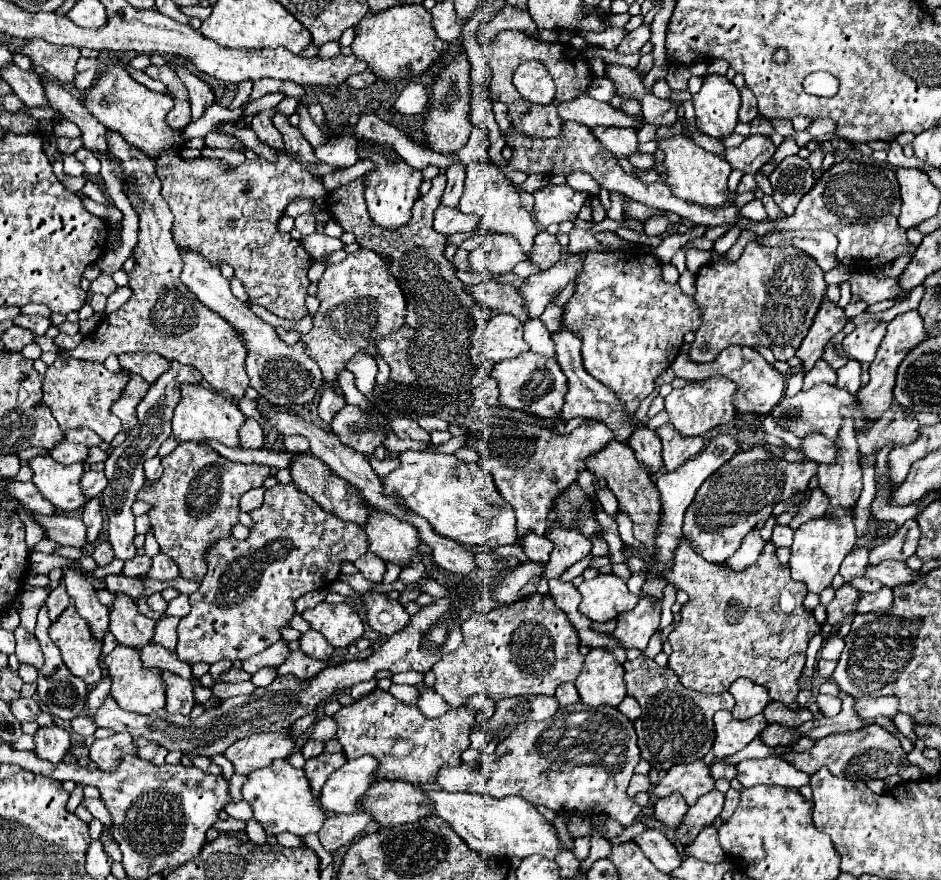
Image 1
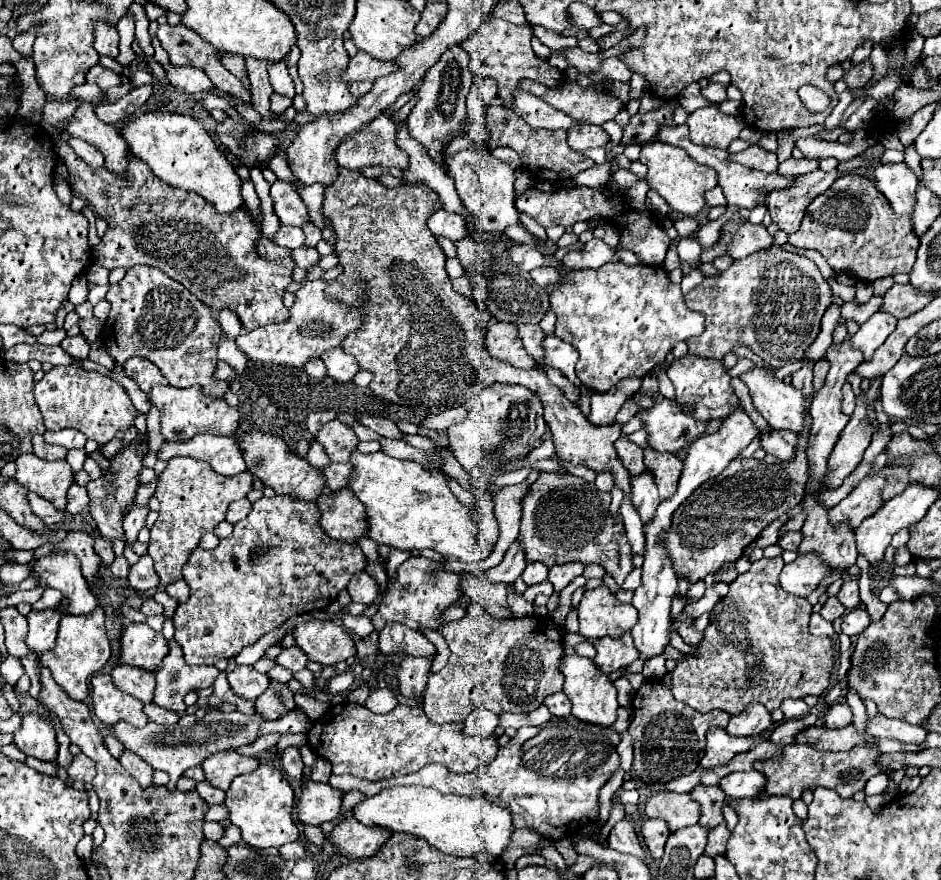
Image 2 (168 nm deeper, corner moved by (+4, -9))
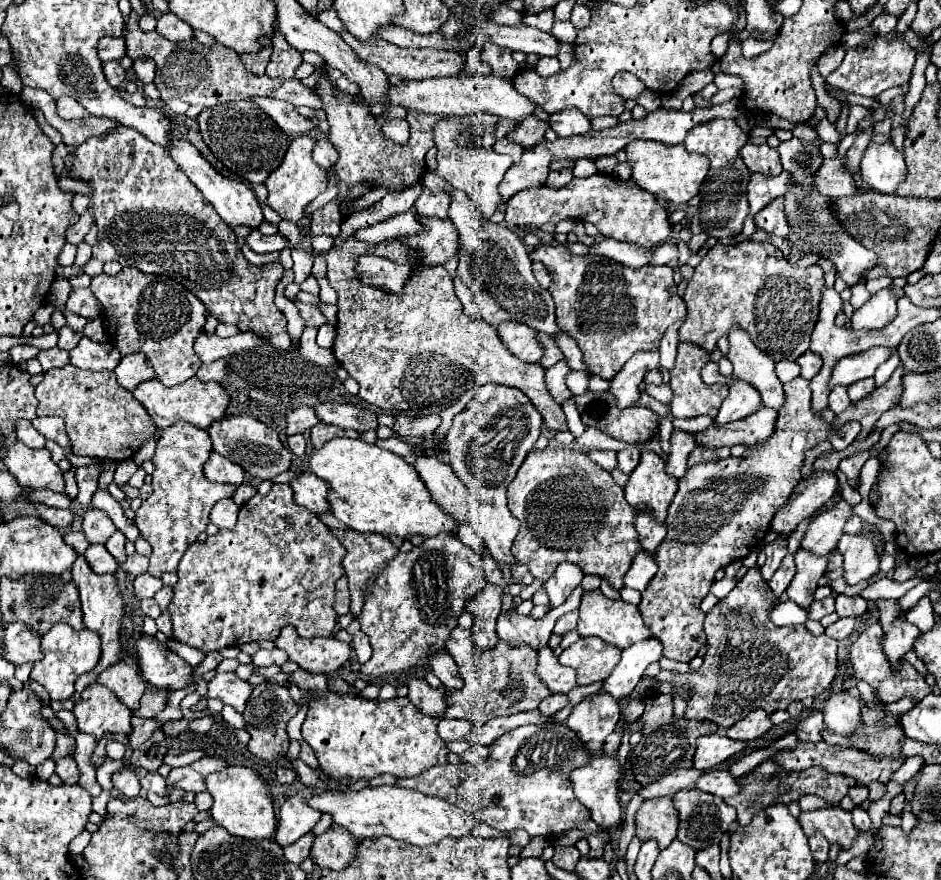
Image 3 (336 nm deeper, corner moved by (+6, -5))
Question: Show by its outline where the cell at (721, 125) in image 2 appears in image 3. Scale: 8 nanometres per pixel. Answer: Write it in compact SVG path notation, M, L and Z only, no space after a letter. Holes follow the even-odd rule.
M710 120L704 124L696 124L686 140L684 146L688 152L704 154L710 160L710 172L700 188L700 206L698 214L692 218L690 230L694 234L708 234L714 238L724 238L728 234L740 234L744 218L748 216L748 200L744 192L744 184L748 184L750 172L744 166L738 150L748 142L748 136L742 132L742 128L736 124L736 120Z

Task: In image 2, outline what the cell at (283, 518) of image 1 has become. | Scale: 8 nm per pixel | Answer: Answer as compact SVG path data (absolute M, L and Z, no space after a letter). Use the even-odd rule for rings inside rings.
M290 496L260 498L252 504L250 514L234 524L228 538L222 538L214 550L196 548L184 564L182 574L190 586L190 598L174 614L174 640L182 646L186 664L212 666L220 658L228 660L266 632L282 626L288 618L328 608L346 588L350 576L362 572L364 566L366 556L358 544L346 544L326 536L318 524L314 502L302 502Z

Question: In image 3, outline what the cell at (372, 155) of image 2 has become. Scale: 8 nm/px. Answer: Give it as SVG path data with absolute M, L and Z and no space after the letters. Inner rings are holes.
M318 140L316 146L314 146L312 156L324 168L332 168L332 164L338 160L338 152L336 152L336 148L330 140Z

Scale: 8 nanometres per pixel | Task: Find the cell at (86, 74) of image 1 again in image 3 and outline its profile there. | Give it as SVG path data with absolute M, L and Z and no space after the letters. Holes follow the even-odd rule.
M102 62L102 70L104 70L104 76L106 76L108 84L114 86L114 88L120 88L122 80L126 78L126 72L120 66L120 62Z

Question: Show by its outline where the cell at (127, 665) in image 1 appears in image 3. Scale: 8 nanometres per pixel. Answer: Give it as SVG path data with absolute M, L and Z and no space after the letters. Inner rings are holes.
M94 682L90 684L74 706L78 730L102 738L104 732L130 734L132 710L122 704L108 688Z

